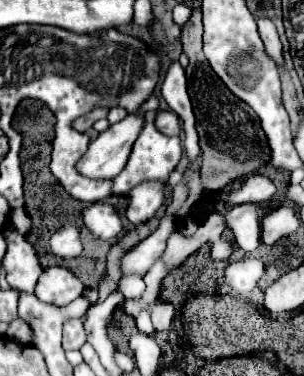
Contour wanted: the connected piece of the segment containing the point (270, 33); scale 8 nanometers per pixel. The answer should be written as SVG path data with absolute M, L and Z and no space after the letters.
M261 16L261 18L257 18L257 24L259 24L259 34L261 34L261 40L263 40L263 44L265 44L265 50L267 50L267 54L277 62L277 64L281 64L281 40L279 40L279 34L277 34L277 30L275 30L275 24L273 24L273 20L271 18L267 18L267 16Z

